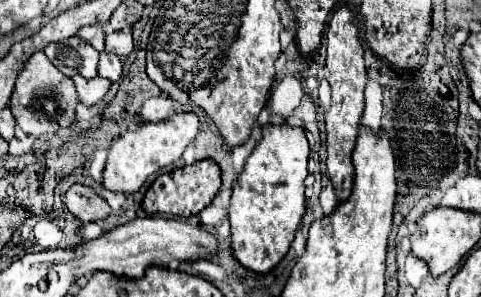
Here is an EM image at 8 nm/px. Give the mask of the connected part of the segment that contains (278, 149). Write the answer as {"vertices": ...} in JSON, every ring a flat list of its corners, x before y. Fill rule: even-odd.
{"vertices":[[265,125,263,139,249,155,231,195,231,251,237,263,253,273,269,273,289,251,293,233,305,213,305,177,309,143,299,127]]}

